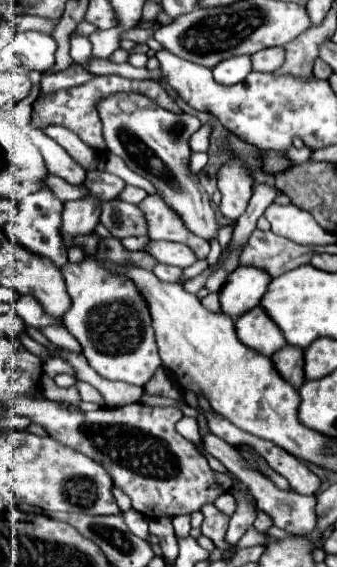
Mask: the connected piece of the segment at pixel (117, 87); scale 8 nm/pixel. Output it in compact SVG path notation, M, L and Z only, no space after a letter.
M97 75L93 77L93 81L81 85L81 87L71 87L71 89L61 89L55 95L43 95L37 97L37 101L33 103L33 121L31 125L35 129L45 127L45 125L63 125L69 131L73 131L75 135L79 135L79 139L83 143L87 143L91 149L95 149L97 153L107 153L107 147L103 145L103 133L101 133L101 125L99 125L99 113L95 113L95 101L99 101L99 97L107 97L107 93L119 93L119 91L137 91L143 93L147 97L151 97L153 101L157 101L161 107L165 109L173 109L175 113L181 113L181 109L175 105L175 101L167 95L167 91L157 85L155 81L129 81L123 79L119 75Z

